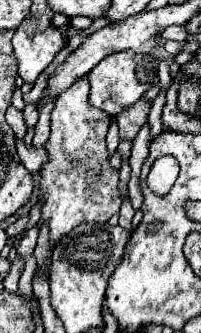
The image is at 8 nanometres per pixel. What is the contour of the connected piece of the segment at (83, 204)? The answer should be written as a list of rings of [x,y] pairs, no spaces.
[[[83,77],[55,99],[51,113],[51,137],[47,143],[49,161],[41,167],[41,193],[45,197],[41,219],[49,219],[51,245],[83,221],[105,223],[111,215],[119,213],[121,207],[117,191],[119,173],[111,169],[105,147],[111,117],[103,109],[91,107],[87,95],[89,79]]]

